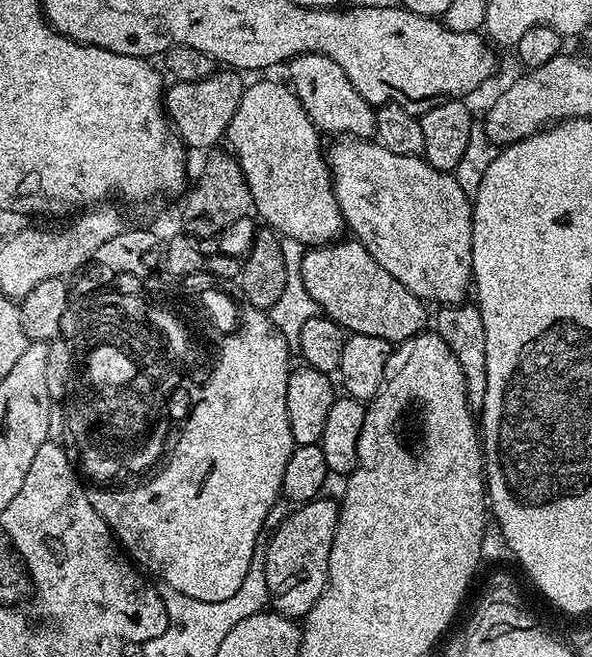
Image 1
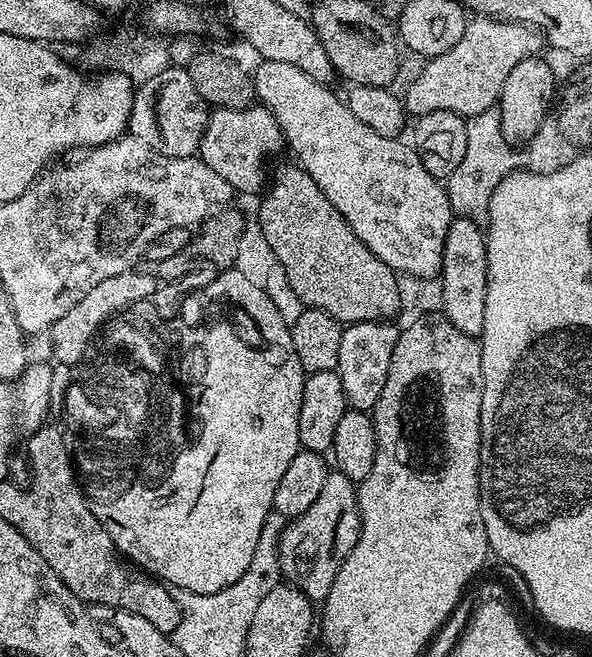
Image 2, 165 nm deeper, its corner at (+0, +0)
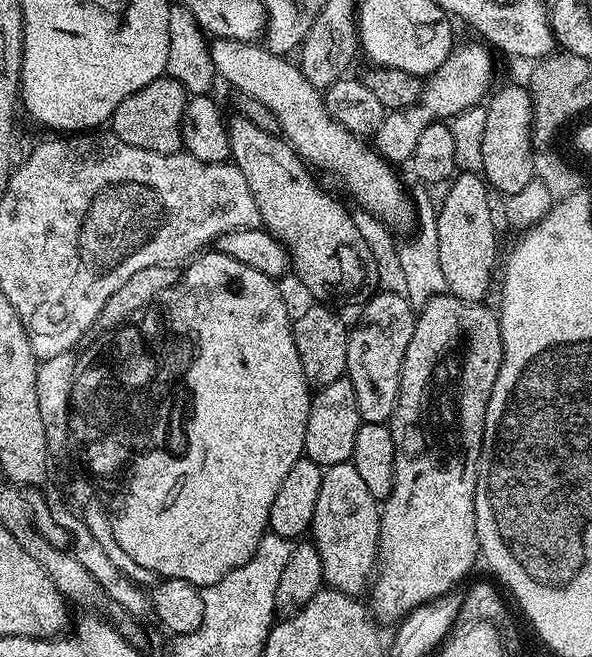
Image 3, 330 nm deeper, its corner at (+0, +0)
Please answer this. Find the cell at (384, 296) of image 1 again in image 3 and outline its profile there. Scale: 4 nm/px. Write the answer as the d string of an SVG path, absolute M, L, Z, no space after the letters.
M242 114L228 116L228 141L230 142L230 160L246 178L246 186L250 186L250 194L254 194L254 202L260 211L260 223L267 228L275 240L279 240L288 252L291 271L296 271L300 284L316 296L317 301L332 302L335 296L348 296L356 292L364 284L364 279L370 276L370 257L366 242L353 220L353 213L344 209L338 201L327 196L318 185L312 181L309 165L301 160L300 155L292 149L287 140L277 133L258 130L250 118Z

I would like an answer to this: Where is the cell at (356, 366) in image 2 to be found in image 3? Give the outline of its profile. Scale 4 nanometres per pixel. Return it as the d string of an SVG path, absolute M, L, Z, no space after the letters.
M377 291L368 300L357 322L348 334L346 379L354 386L354 398L358 398L360 418L366 424L388 424L398 402L400 371L406 346L410 346L410 334L414 334L417 313L406 295Z

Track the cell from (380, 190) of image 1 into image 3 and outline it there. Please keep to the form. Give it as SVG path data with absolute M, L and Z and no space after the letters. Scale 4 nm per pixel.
M216 38L211 41L210 58L213 62L213 70L215 75L226 83L233 84L237 88L240 96L249 96L250 98L258 98L258 102L262 102L262 106L266 106L274 114L274 118L278 118L280 123L280 132L283 139L292 145L292 149L300 155L301 160L313 169L325 168L328 172L333 172L346 187L352 191L352 196L357 200L359 207L365 212L378 217L389 226L395 224L409 223L411 215L410 196L404 193L404 188L400 185L400 180L396 177L396 172L391 163L385 160L375 147L368 148L363 139L355 136L350 130L343 128L338 122L334 122L334 118L330 118L330 114L324 105L324 98L321 89L316 88L306 79L300 72L299 67L295 63L291 64L291 59L283 56L276 56L263 43L253 42L251 40L235 40L234 38Z

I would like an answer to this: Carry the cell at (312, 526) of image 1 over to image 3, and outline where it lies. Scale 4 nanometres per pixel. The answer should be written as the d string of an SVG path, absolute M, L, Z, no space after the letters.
M335 464L323 469L322 490L318 490L318 506L314 506L314 518L310 529L311 543L318 550L318 558L322 558L322 574L327 587L336 588L347 596L363 597L369 591L378 563L380 551L380 510L381 505L370 494L366 482L354 470L354 466Z

